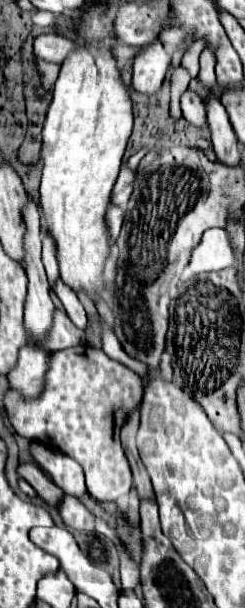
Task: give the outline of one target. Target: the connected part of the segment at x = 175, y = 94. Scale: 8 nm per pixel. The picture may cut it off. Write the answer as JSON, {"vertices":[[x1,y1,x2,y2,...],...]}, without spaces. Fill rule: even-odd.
{"vertices":[[180,65,173,73,171,81,171,100,170,100,170,116,174,120,182,117,180,108,180,96,187,89,191,80,188,72]]}

